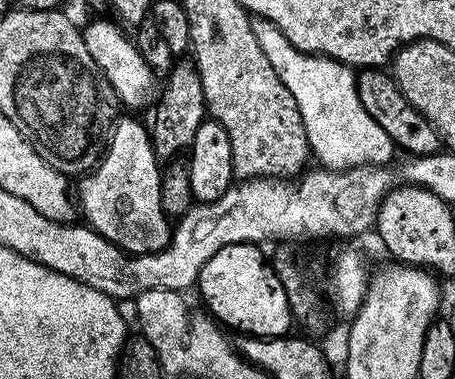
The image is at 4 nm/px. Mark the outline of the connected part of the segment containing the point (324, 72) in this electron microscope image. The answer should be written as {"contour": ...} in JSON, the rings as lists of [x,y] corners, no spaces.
{"contour":[[[260,20],[255,23],[256,36],[266,52],[266,60],[274,64],[274,72],[290,88],[302,112],[302,124],[308,133],[308,148],[326,170],[353,170],[355,166],[382,166],[391,163],[394,147],[390,136],[362,108],[356,91],[357,75],[353,67],[318,54],[296,50],[274,24]]]}

